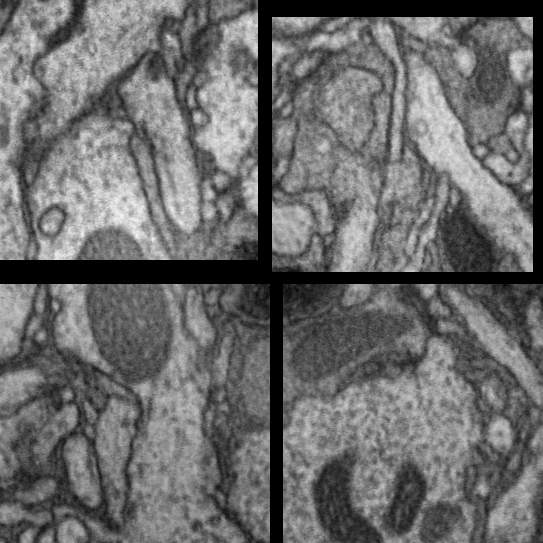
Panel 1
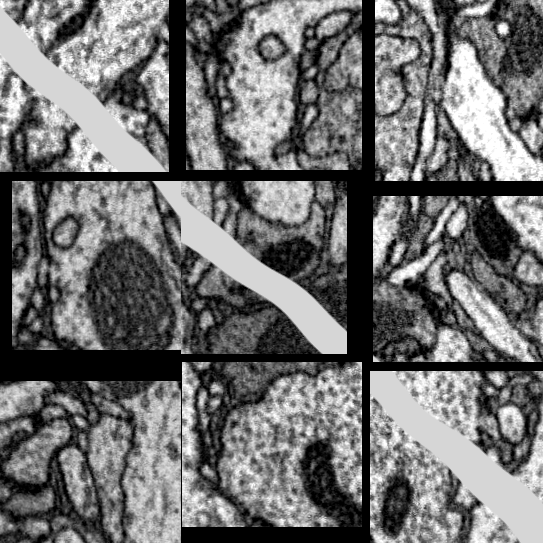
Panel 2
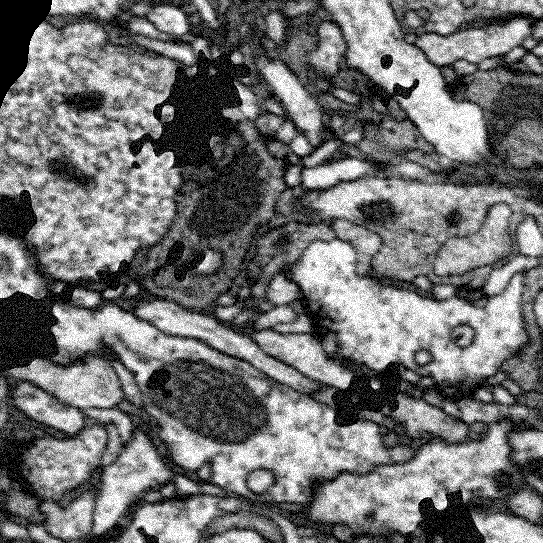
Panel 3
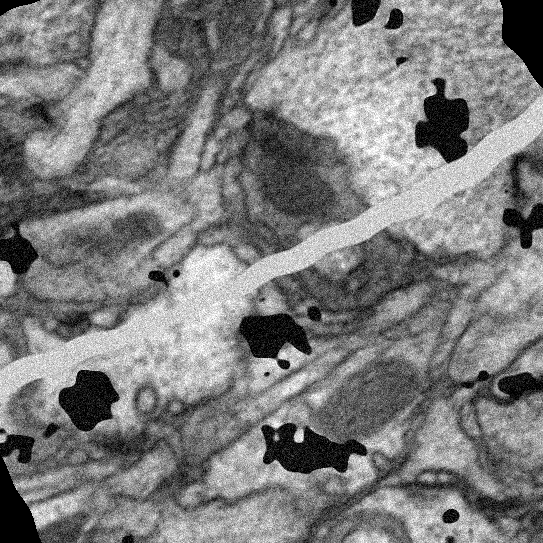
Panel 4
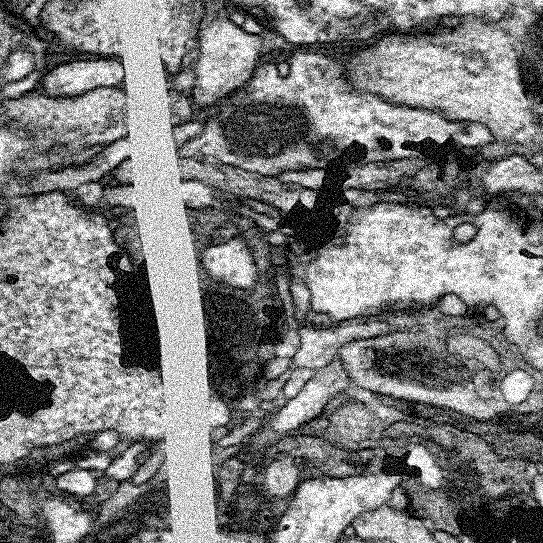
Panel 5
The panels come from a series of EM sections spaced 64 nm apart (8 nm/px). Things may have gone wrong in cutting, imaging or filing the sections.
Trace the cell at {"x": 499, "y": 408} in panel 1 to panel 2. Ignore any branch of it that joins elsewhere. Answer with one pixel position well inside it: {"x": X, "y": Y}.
{"x": 499, "y": 377}

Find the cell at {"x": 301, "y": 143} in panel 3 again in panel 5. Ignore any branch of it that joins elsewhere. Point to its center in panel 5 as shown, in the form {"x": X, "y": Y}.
{"x": 298, "y": 377}

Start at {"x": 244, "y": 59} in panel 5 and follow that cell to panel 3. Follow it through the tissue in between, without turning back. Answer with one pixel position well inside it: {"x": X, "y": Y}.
{"x": 139, "y": 466}

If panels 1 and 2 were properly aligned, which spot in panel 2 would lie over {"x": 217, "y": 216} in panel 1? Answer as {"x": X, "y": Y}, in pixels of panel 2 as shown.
{"x": 228, "y": 208}

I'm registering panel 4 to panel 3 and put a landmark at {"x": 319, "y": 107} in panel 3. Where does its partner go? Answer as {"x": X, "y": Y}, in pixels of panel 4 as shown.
{"x": 185, "y": 112}

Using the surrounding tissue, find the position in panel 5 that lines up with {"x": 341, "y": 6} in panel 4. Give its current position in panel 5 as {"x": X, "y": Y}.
{"x": 64, "y": 443}

